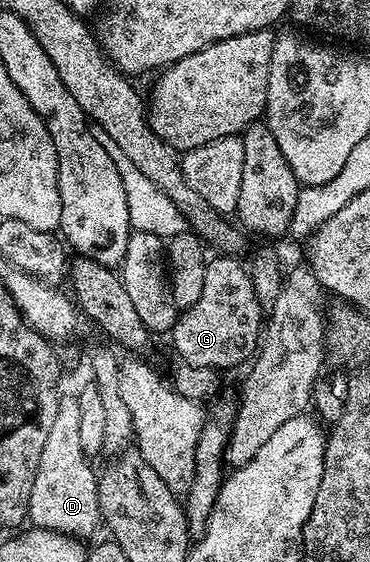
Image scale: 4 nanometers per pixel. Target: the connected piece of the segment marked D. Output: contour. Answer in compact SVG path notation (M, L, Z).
M64 394L57 405L53 429L49 429L49 441L45 441L45 449L41 449L41 461L27 506L27 519L41 529L74 535L83 541L86 535L93 534L101 527L101 516L97 471L91 468L92 460L85 449L81 449L80 418L78 398L74 394Z

